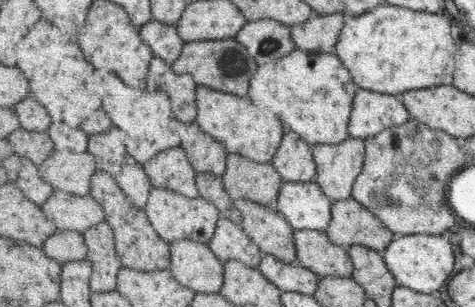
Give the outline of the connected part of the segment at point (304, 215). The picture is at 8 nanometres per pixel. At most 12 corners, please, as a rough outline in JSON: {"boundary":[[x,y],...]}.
{"boundary":[[283,181],[273,204],[294,230],[324,232],[332,201],[316,181]]}

